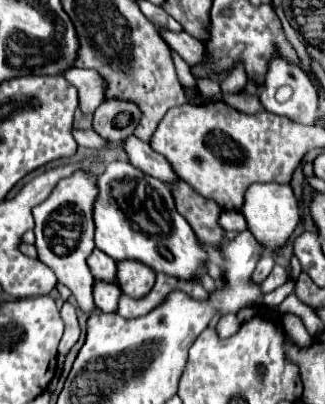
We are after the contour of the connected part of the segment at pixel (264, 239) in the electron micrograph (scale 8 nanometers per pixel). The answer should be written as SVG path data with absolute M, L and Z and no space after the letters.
M253 183L245 193L245 205L241 207L241 213L245 215L247 225L255 239L263 243L267 251L281 247L299 223L299 203L291 185Z

